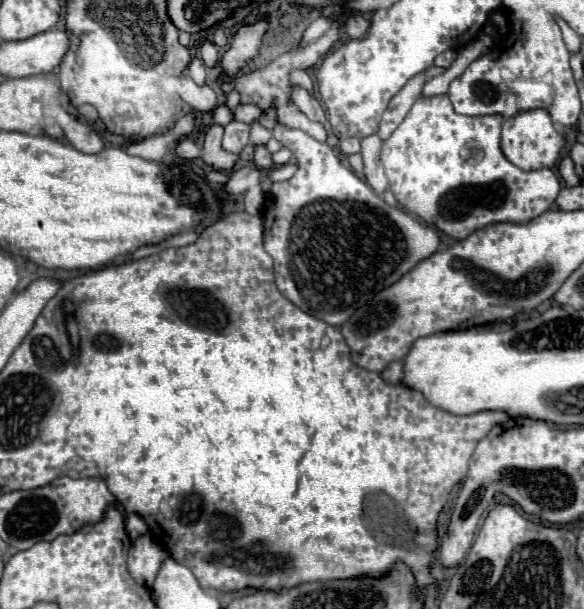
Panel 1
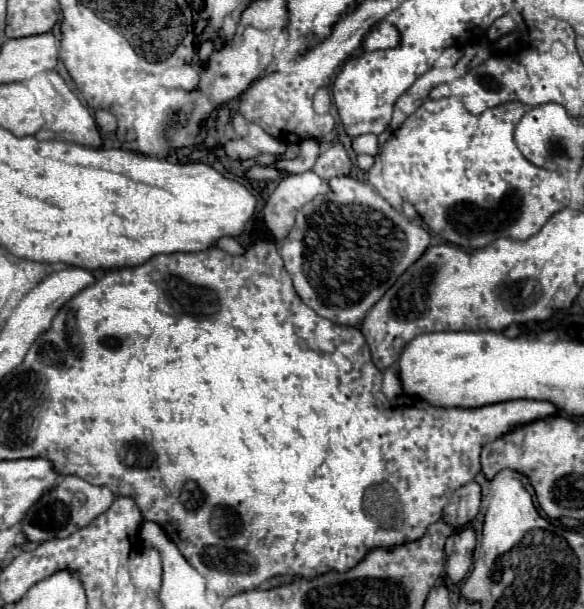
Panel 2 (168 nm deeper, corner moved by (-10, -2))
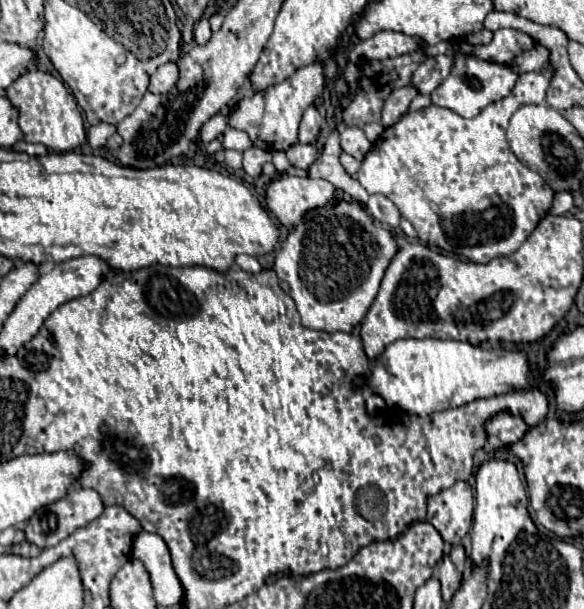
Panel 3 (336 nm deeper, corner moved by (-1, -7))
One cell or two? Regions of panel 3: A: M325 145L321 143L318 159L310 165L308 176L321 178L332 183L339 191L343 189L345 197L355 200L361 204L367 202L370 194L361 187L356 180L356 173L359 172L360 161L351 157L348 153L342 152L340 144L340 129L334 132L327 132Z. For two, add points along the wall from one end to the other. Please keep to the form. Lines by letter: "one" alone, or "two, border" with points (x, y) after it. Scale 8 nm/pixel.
A: two, border (342, 152), (339, 155), (340, 162), (354, 177)

